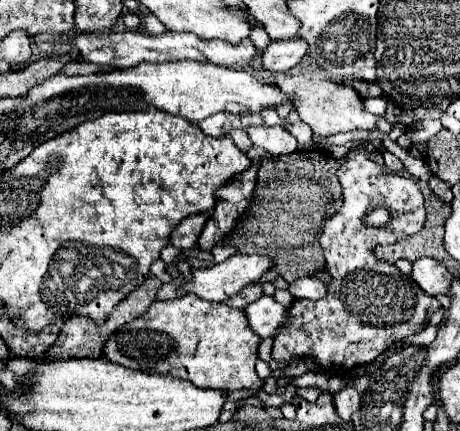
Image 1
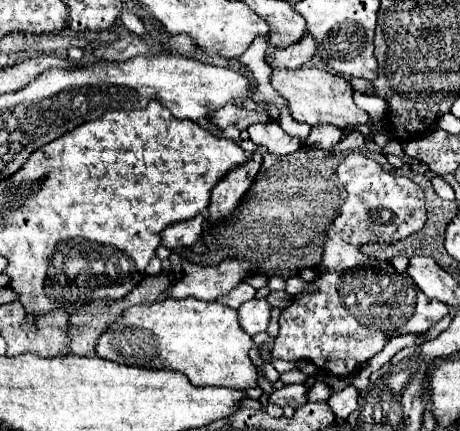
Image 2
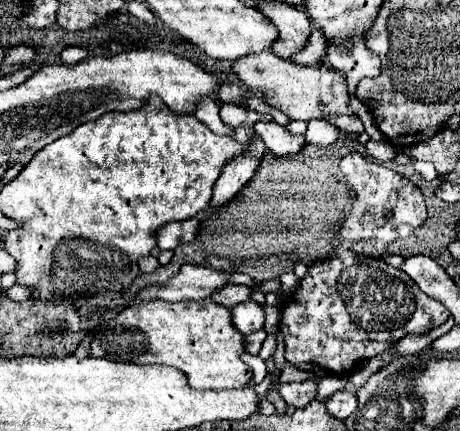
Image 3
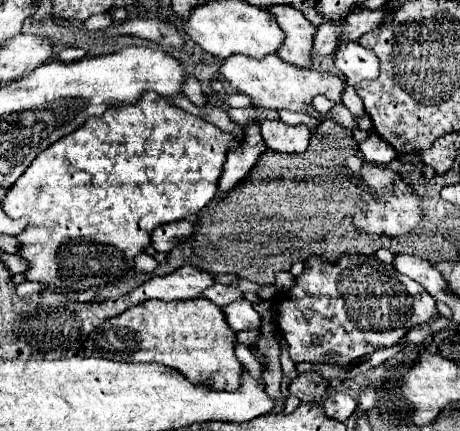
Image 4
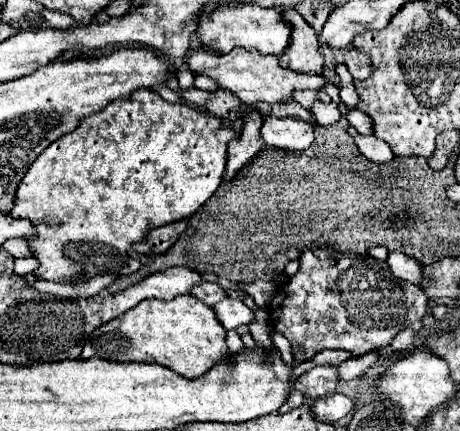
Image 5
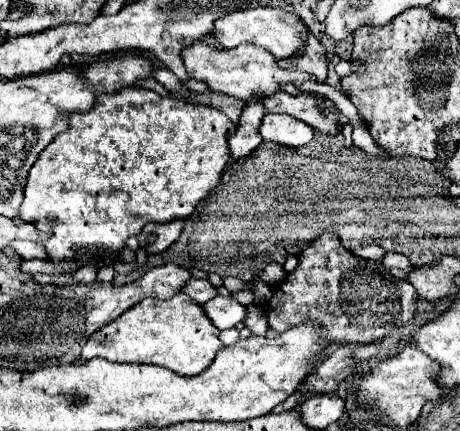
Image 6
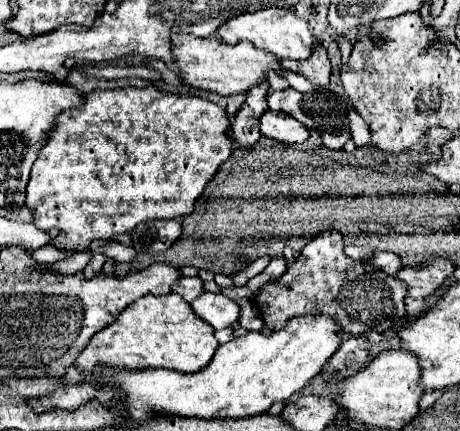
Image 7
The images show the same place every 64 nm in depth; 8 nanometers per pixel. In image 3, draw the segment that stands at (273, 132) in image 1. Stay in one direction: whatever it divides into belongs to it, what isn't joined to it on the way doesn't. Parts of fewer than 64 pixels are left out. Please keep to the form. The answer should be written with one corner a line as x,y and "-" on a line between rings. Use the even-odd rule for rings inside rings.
258,122
254,126
256,134
264,140
266,148
274,156
288,156
288,154
298,154
306,140
304,134
292,134
288,128
276,124
276,122

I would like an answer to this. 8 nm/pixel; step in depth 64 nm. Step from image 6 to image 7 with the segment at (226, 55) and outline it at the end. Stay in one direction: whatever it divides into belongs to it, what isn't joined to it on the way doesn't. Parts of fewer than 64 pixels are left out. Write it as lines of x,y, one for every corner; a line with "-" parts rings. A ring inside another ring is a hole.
172,34
172,60
186,86
212,90
222,96
244,94
248,88
266,82
266,70
278,70
280,62
270,52
256,50
250,42
224,44
218,38
200,38
194,34

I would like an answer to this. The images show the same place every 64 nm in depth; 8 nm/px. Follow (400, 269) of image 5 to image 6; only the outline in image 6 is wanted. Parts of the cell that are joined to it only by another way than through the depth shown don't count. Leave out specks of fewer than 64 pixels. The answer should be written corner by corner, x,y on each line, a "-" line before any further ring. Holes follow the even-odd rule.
386,252
384,258
382,258
382,264
384,264
384,268
386,268
392,276
396,276
396,278
400,278
400,280
404,280
404,278
408,276
408,272
410,272
410,260
408,260
404,254

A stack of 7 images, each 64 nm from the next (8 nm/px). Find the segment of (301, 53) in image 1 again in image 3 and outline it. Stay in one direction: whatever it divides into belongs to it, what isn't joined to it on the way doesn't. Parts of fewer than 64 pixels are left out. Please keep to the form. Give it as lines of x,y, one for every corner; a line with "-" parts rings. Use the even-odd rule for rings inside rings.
314,28
310,38
308,38
308,44
302,52
298,52
296,56
292,56
292,62
294,64
314,64
318,62
322,56
326,54
326,40
324,40
324,34
320,32
320,28

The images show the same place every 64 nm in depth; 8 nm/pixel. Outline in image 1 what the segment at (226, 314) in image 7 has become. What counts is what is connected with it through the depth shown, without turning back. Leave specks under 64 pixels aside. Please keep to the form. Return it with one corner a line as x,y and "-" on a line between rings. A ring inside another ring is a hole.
260,296
256,302
244,308
248,316
248,326
260,338
274,338
280,330
280,324
288,320
288,312
282,304
278,304
272,296

